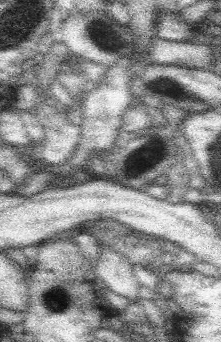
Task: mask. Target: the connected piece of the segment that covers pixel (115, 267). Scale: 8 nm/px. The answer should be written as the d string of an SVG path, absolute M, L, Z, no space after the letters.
M109 246L98 247L99 259L97 265L94 266L97 277L100 277L113 293L127 297L132 303L139 302L141 284L133 274L132 261Z

